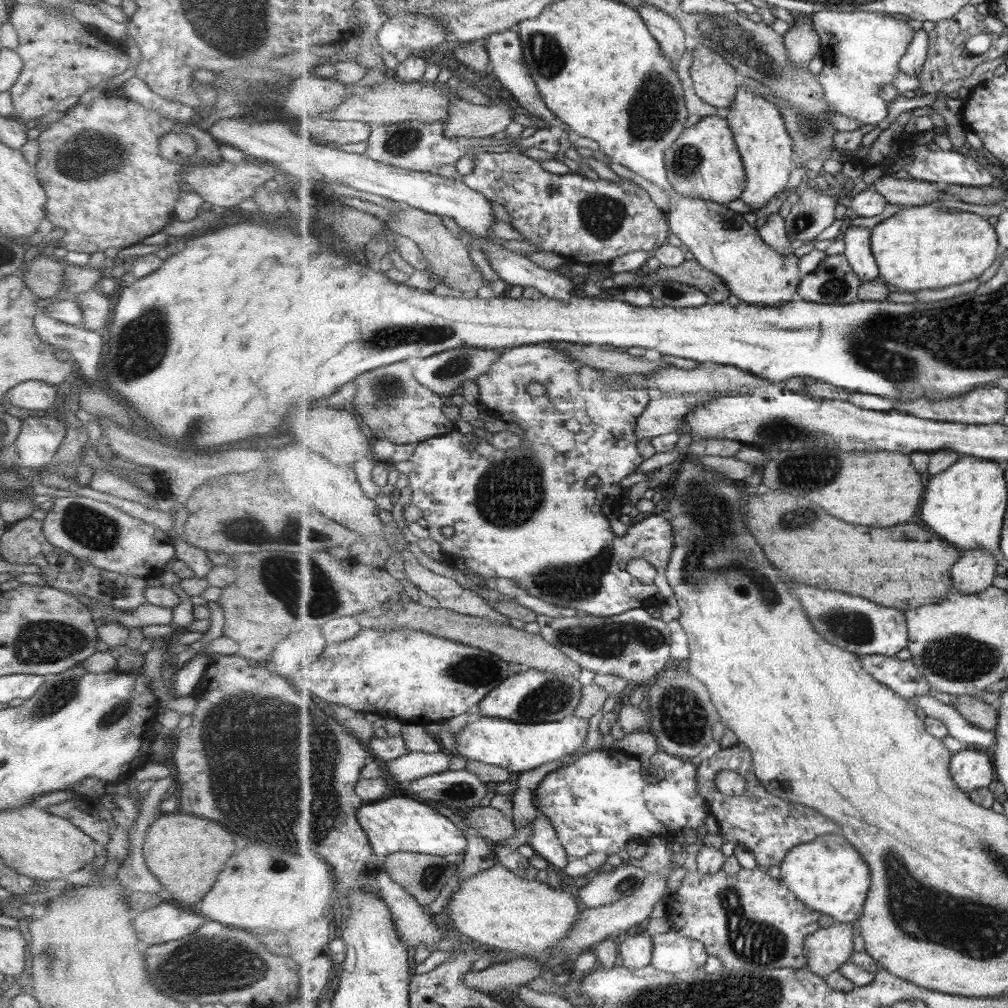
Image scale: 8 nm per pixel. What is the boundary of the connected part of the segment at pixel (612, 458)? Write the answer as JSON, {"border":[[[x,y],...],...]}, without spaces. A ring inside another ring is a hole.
{"border":[[[532,344],[527,346],[520,346],[511,348],[507,352],[503,353],[502,358],[495,361],[492,369],[487,374],[481,375],[475,382],[478,386],[478,396],[480,404],[485,406],[488,411],[495,418],[502,419],[508,422],[516,422],[520,428],[524,431],[523,437],[519,439],[520,443],[516,446],[512,446],[510,449],[501,450],[493,447],[490,444],[489,439],[476,436],[474,441],[479,438],[480,446],[475,450],[469,450],[467,446],[463,446],[463,440],[445,440],[445,436],[435,437],[425,442],[418,443],[418,447],[414,451],[412,458],[414,468],[407,474],[409,476],[409,487],[412,489],[412,504],[417,506],[422,511],[423,518],[427,521],[426,529],[429,532],[429,537],[435,540],[440,546],[442,552],[445,554],[446,562],[449,556],[455,556],[465,560],[468,566],[469,578],[479,586],[479,588],[485,588],[486,582],[492,578],[510,578],[514,580],[521,588],[531,593],[531,596],[538,596],[545,602],[550,602],[563,608],[573,608],[586,612],[588,615],[593,616],[615,616],[617,614],[623,614],[633,608],[649,608],[651,605],[661,608],[671,596],[676,597],[672,584],[668,579],[668,564],[672,559],[672,552],[675,548],[676,535],[671,525],[670,520],[661,515],[650,515],[646,519],[636,522],[634,525],[630,525],[625,534],[617,534],[609,523],[609,517],[603,514],[603,503],[609,496],[624,496],[628,490],[621,485],[624,482],[624,478],[627,478],[630,474],[636,473],[638,468],[643,464],[645,458],[639,454],[638,442],[639,438],[636,437],[636,424],[637,419],[641,414],[645,412],[648,407],[649,401],[652,397],[652,393],[649,389],[643,387],[637,387],[637,384],[632,382],[630,376],[615,376],[611,371],[597,370],[595,367],[589,364],[579,364],[561,348],[555,348],[554,346],[545,346],[544,344]],[[531,383],[538,383],[544,386],[545,394],[540,396],[531,396],[527,392],[527,386]],[[569,420],[577,420],[579,423],[579,430],[569,430],[567,428],[567,422]],[[589,476],[597,476],[600,482],[591,489],[587,486],[587,480]],[[453,527],[454,534],[451,537],[446,538],[441,534],[441,528]],[[633,558],[644,558],[649,562],[656,570],[657,576],[652,584],[644,584],[635,579],[625,568],[627,568],[627,562],[631,562]]]}

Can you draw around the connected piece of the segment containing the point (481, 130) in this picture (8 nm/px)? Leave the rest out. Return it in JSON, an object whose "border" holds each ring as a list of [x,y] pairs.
{"border":[[[463,98],[456,99],[458,104],[451,107],[446,122],[445,134],[448,137],[485,139],[497,132],[503,132],[513,120],[511,114],[514,112],[507,104],[499,102],[483,106]]]}

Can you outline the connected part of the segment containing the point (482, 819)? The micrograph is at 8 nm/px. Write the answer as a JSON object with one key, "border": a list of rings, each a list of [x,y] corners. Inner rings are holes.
{"border":[[[491,806],[472,808],[466,817],[468,824],[474,826],[479,834],[493,845],[508,843],[517,832],[513,817],[506,816],[501,810]]]}

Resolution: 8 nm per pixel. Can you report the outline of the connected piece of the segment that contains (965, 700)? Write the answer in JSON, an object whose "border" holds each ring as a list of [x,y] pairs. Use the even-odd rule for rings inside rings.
{"border":[[[963,695],[956,696],[957,701],[953,706],[967,718],[973,726],[984,730],[996,730],[997,722],[1000,720],[999,709],[994,704],[987,704],[981,697]]]}

